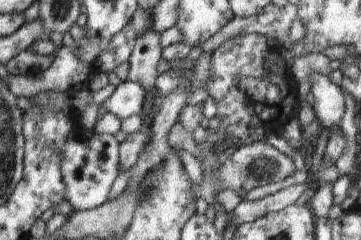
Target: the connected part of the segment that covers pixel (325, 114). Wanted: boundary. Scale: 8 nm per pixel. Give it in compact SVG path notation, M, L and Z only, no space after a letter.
M318 72L311 74L309 79L314 96L315 118L319 120L320 127L329 129L331 126L339 126L345 113L343 90L332 83L327 75Z

